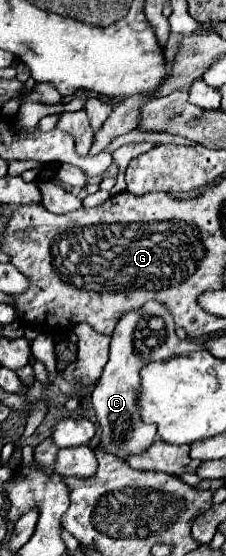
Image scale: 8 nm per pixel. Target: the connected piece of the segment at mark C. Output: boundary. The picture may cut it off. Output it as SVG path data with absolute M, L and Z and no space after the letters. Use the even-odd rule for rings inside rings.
M149 300L139 310L133 310L133 312L127 312L125 316L121 316L121 320L117 322L117 328L113 330L111 336L113 336L113 340L111 340L109 362L103 370L101 380L97 382L97 388L91 392L91 398L93 398L93 408L97 414L97 420L101 424L101 448L105 452L117 454L123 460L129 454L143 452L157 438L157 426L143 424L143 420L139 418L139 410L137 410L137 388L141 382L139 370L151 360L173 358L179 354L199 351L201 346L193 340L179 340L177 338L173 316L171 316L169 308L165 308L165 304L161 304L157 300ZM151 316L163 318L163 322L165 322L165 328L161 330L159 344L155 348L147 348L139 338L139 322L149 320Z

